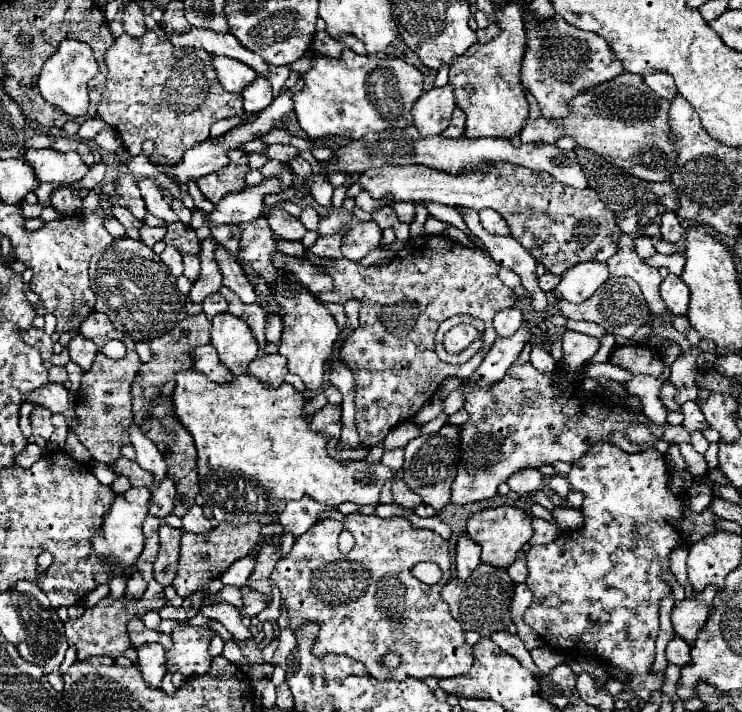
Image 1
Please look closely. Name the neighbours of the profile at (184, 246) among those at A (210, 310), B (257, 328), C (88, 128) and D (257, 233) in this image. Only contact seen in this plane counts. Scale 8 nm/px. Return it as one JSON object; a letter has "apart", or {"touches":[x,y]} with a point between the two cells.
{"A":"apart","B":"apart","C":"apart","D":"apart"}

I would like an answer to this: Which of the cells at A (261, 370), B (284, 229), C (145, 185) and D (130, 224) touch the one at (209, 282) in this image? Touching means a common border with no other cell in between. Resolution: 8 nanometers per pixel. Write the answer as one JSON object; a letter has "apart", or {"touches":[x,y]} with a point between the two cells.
{"A":"apart","B":"apart","C":"apart","D":"apart"}

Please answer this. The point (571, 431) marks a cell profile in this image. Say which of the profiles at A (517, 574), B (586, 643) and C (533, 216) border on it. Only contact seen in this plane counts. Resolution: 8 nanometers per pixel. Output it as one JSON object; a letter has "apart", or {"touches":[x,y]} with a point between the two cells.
{"A":"apart","B":{"touches":[615,445]},"C":"apart"}

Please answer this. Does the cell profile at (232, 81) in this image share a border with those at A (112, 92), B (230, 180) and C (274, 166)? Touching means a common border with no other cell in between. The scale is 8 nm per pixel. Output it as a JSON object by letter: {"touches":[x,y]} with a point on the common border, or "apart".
{"A":{"touches":[217,78]},"B":"apart","C":"apart"}

